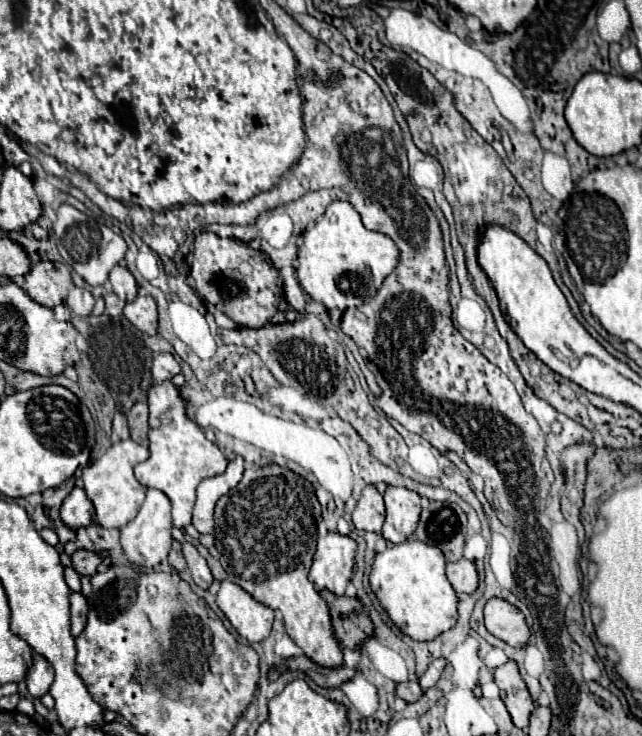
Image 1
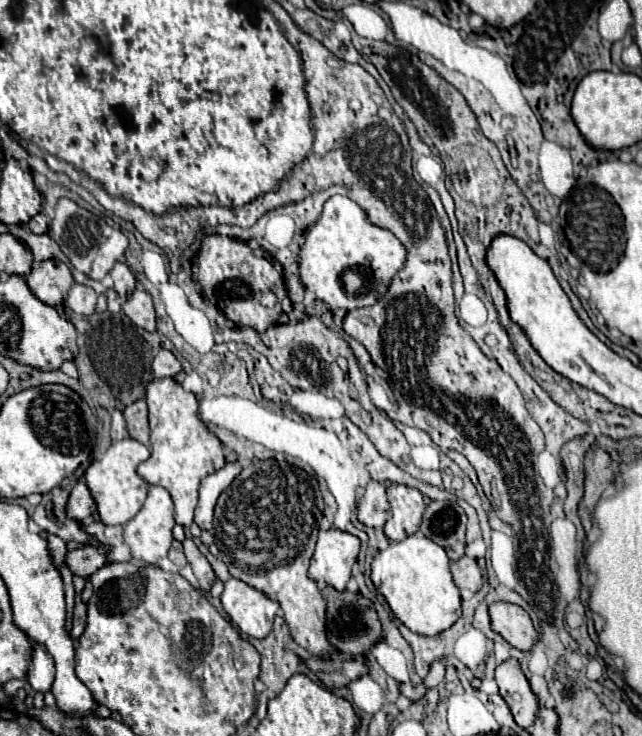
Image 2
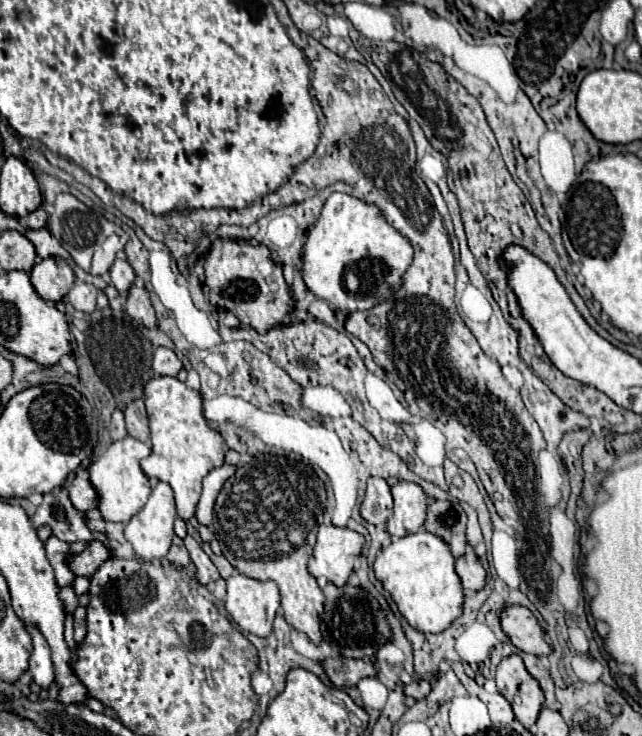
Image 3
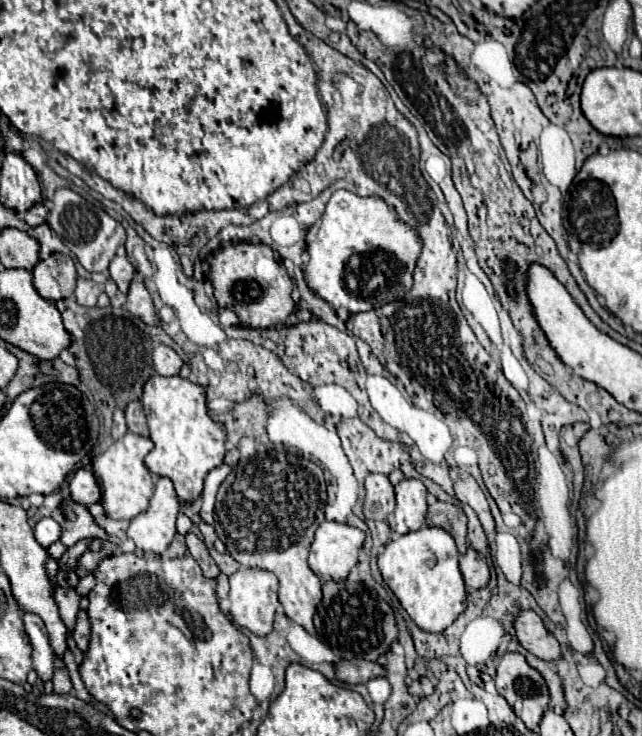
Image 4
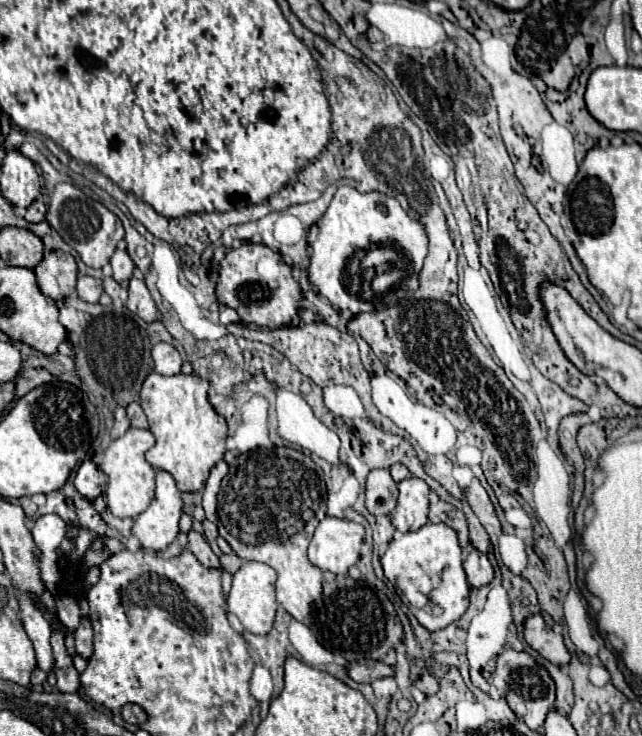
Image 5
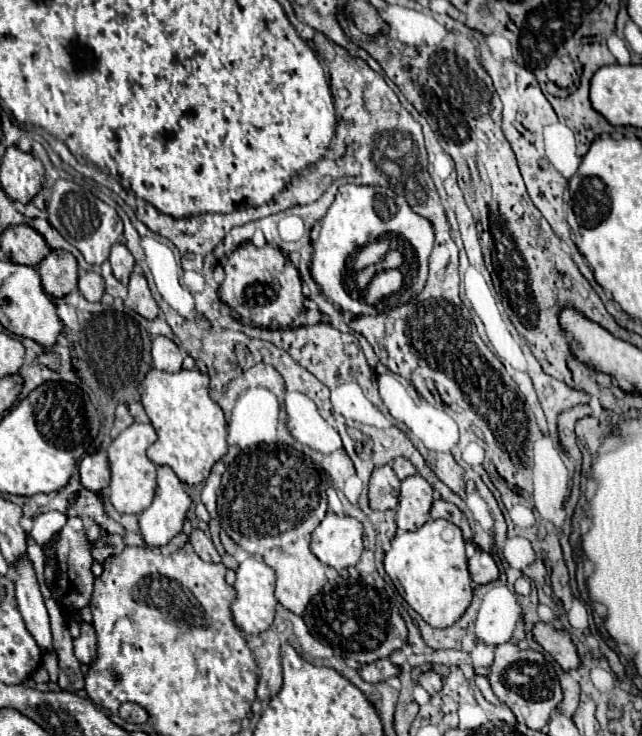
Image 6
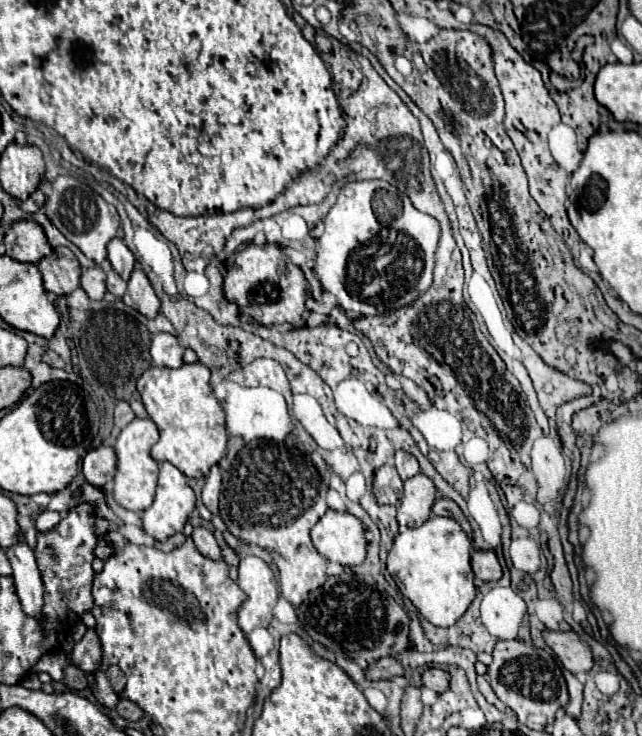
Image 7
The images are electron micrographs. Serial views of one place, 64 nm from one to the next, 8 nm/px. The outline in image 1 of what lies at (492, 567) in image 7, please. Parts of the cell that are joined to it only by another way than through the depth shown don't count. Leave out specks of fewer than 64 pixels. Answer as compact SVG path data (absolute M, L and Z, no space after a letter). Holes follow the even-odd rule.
M462 558L458 562L448 562L446 566L446 576L452 584L452 588L460 594L460 592L468 592L472 594L478 588L478 572L476 572L476 564Z

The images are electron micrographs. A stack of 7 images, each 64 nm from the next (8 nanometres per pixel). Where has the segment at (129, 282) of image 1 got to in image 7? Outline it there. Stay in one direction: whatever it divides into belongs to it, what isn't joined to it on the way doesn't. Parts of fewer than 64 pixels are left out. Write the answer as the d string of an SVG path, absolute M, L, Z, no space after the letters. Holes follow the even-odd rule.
M112 238L108 242L108 260L112 262L112 268L124 280L130 278L130 274L134 270L134 264L136 264L136 258L134 258L134 254L130 252L130 248L126 246L126 242L122 238Z

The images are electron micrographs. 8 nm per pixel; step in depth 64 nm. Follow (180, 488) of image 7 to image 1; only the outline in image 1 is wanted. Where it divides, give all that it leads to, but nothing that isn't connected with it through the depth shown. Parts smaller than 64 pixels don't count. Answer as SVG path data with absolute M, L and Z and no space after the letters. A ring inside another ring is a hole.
M150 488L146 492L146 500L140 506L140 512L134 520L130 520L126 526L120 528L120 542L124 548L124 554L128 558L128 562L132 562L134 566L146 566L146 568L154 568L158 566L170 552L170 544L172 544L172 516L170 516L170 500L162 490L154 490Z

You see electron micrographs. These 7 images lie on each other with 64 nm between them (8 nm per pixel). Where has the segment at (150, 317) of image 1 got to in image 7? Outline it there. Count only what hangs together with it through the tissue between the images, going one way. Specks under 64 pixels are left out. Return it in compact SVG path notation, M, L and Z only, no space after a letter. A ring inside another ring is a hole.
M134 268L132 276L128 280L128 290L122 299L126 305L138 310L140 314L144 314L148 318L154 318L160 310L160 300L156 296L148 276L140 268Z

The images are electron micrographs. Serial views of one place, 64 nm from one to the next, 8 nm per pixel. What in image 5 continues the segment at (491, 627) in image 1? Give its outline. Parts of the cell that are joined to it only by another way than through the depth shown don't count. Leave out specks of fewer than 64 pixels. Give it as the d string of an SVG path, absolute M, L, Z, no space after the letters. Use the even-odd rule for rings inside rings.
M540 614L530 616L524 624L524 638L526 642L540 652L546 660L550 660L556 666L566 666L570 664L570 652L564 644L562 634L556 634L550 626L546 626L544 618Z

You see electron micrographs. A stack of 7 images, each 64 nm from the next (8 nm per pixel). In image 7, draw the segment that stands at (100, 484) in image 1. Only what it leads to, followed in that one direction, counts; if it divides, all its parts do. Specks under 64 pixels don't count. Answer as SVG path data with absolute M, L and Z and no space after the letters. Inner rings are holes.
M132 420L116 440L116 454L118 454L118 472L114 476L114 498L126 510L142 512L154 502L156 494L156 480L158 480L158 462L150 456L150 448L158 442L158 428L156 424L146 420Z

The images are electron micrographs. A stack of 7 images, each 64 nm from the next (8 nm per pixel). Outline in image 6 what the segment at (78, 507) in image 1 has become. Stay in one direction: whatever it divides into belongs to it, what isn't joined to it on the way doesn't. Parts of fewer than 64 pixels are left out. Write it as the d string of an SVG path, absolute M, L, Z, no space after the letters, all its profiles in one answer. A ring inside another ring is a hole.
M104 450L88 454L80 462L80 480L82 486L86 486L92 492L100 492L110 484L110 464L108 454Z

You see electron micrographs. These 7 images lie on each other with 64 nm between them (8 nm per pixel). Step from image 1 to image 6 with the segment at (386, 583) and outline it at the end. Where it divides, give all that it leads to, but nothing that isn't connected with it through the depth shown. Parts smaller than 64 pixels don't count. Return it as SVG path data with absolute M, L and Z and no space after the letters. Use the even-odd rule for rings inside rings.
M428 520L414 532L398 532L392 548L386 552L386 574L400 584L402 598L432 626L452 626L470 606L472 578L468 574L464 536L456 524L448 520Z

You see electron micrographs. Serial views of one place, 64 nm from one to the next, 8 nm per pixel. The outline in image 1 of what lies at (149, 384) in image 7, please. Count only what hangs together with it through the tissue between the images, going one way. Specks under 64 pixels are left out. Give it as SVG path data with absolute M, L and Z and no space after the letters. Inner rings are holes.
M170 380L152 384L148 390L150 408L150 458L134 468L136 478L146 488L162 490L172 502L172 520L176 528L186 528L192 520L192 508L196 500L196 486L210 476L218 476L226 470L226 456L218 444L210 442L200 426L188 418L186 400Z

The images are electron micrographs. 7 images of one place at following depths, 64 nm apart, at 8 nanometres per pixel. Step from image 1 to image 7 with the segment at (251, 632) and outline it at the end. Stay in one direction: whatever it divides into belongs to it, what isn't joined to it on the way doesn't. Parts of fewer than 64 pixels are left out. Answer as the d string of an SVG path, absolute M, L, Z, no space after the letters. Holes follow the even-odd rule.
M246 556L238 566L238 586L248 594L248 600L238 612L238 626L250 634L258 626L268 626L272 608L278 600L278 584L272 568L258 556Z

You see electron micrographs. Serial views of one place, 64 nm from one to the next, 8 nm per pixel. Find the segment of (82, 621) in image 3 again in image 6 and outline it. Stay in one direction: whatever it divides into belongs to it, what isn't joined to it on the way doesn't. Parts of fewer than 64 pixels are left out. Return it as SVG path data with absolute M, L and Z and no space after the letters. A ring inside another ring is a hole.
M82 622L82 632L74 640L74 654L76 654L78 662L82 662L86 666L90 666L94 662L94 656L96 656L96 632L94 632L92 624Z

